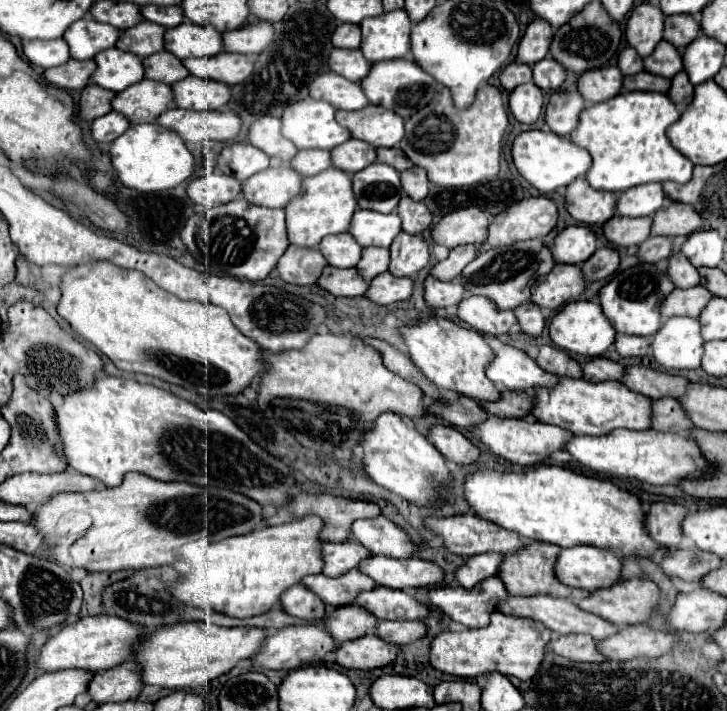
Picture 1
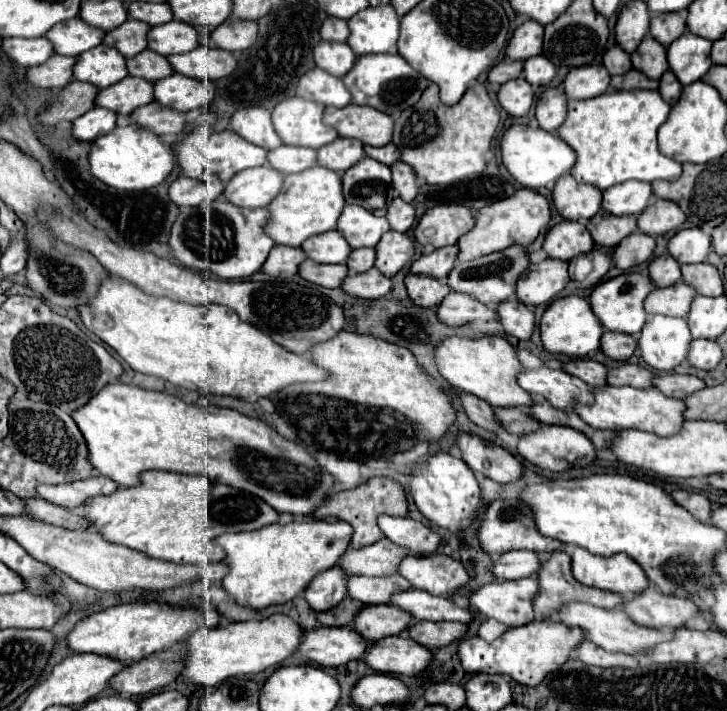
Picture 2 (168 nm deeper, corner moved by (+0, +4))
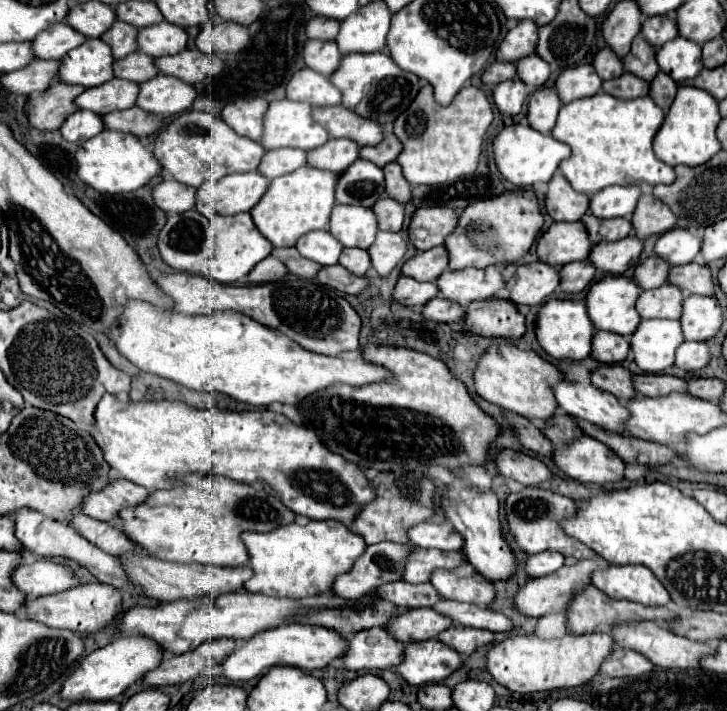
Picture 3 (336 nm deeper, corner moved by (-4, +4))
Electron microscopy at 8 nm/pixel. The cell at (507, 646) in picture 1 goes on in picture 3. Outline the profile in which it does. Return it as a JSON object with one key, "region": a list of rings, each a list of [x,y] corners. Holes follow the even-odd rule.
{"region":[[[604,631],[586,635],[564,635],[560,639],[540,639],[536,635],[516,635],[494,643],[486,653],[486,669],[504,687],[516,693],[534,693],[560,687],[578,687],[588,683],[600,663],[610,655],[614,641]]]}

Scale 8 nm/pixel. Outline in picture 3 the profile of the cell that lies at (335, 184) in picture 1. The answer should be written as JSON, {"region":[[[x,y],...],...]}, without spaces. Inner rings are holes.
{"region":[[[300,167],[298,171],[272,179],[268,191],[260,199],[258,207],[252,207],[250,215],[258,231],[274,247],[294,247],[294,243],[308,231],[328,229],[330,211],[336,205],[334,199],[336,183],[338,183],[338,175],[332,171],[322,171],[316,167]]]}

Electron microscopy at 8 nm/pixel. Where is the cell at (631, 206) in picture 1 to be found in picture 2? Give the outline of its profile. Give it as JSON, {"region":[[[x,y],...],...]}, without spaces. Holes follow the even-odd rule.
{"region":[[[620,183],[602,193],[602,209],[610,215],[638,215],[650,201],[650,183]]]}

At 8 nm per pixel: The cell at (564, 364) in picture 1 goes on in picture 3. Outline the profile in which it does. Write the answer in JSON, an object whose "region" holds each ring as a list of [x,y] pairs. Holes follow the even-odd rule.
{"region":[[[600,365],[590,371],[592,383],[608,393],[614,393],[620,403],[626,403],[636,395],[632,387],[632,373],[620,365]]]}

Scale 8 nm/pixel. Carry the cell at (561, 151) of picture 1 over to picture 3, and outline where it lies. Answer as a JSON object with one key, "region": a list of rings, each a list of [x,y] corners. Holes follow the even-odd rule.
{"region":[[[530,125],[504,127],[494,139],[494,159],[500,173],[518,187],[532,187],[534,183],[548,183],[558,171],[560,163],[570,157],[570,147],[556,141],[552,135],[544,135]]]}

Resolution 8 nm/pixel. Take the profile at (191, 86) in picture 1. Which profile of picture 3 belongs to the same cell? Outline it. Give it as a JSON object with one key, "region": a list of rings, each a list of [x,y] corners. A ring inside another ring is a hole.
{"region":[[[156,75],[154,79],[140,83],[140,95],[136,105],[156,115],[180,115],[192,107],[198,93],[192,85],[182,83],[168,75]]]}

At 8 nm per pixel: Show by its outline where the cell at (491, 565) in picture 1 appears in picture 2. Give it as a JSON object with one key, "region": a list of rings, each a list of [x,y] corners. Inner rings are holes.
{"region":[[[510,551],[494,563],[494,577],[496,579],[522,579],[536,575],[542,567],[544,557],[534,551]]]}

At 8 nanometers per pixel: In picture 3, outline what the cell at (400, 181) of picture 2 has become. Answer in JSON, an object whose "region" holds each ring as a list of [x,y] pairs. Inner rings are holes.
{"region":[[[396,161],[394,163],[388,163],[384,167],[384,175],[386,175],[386,193],[392,199],[398,199],[400,203],[408,203],[410,197],[412,197],[412,187],[404,179],[400,163],[396,163]]]}

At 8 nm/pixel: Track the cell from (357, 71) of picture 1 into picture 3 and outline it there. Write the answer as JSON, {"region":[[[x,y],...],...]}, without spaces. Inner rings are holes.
{"region":[[[308,41],[304,49],[304,61],[310,69],[330,77],[342,61],[342,53],[338,51],[336,41]]]}

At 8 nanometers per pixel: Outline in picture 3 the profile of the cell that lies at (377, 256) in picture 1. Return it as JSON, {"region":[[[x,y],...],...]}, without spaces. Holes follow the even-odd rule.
{"region":[[[344,249],[344,251],[342,251],[340,265],[346,267],[350,273],[360,275],[360,277],[362,277],[362,275],[368,275],[370,269],[372,269],[370,255],[368,255],[368,251],[364,251],[364,249]]]}

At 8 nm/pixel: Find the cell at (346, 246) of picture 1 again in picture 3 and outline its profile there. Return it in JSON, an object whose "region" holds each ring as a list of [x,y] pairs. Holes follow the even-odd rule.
{"region":[[[310,231],[298,239],[296,249],[302,257],[320,265],[336,265],[344,247],[334,235],[330,235],[330,231]]]}

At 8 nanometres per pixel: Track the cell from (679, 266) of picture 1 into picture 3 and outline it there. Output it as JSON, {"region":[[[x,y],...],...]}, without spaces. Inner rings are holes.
{"region":[[[652,255],[652,257],[644,259],[642,265],[636,267],[634,281],[642,289],[658,289],[658,287],[668,283],[668,273],[670,273],[670,263],[666,263],[664,259],[658,259],[656,255]]]}

